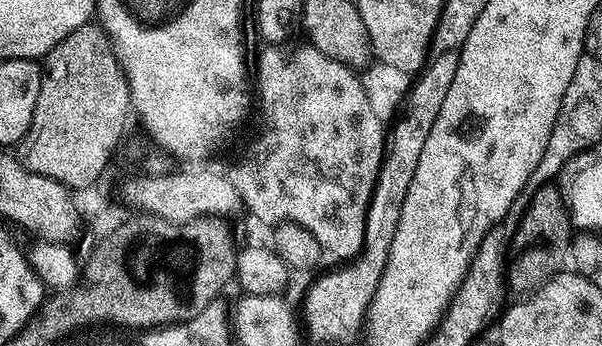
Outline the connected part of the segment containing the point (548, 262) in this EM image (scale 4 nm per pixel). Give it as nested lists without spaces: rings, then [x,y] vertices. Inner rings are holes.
[[[548,185],[545,187],[538,187],[536,191],[530,192],[531,200],[529,201],[529,205],[525,209],[525,213],[521,217],[521,221],[519,222],[518,227],[514,228],[513,234],[511,236],[511,246],[509,248],[509,254],[507,256],[507,285],[508,288],[512,292],[516,291],[516,296],[523,297],[528,293],[534,293],[539,290],[539,288],[544,287],[547,282],[551,280],[554,275],[560,274],[568,266],[569,256],[573,251],[573,234],[571,235],[571,231],[573,232],[573,224],[571,222],[571,214],[568,211],[568,202],[565,198],[564,192],[562,190],[559,191],[555,188],[555,185]]]

